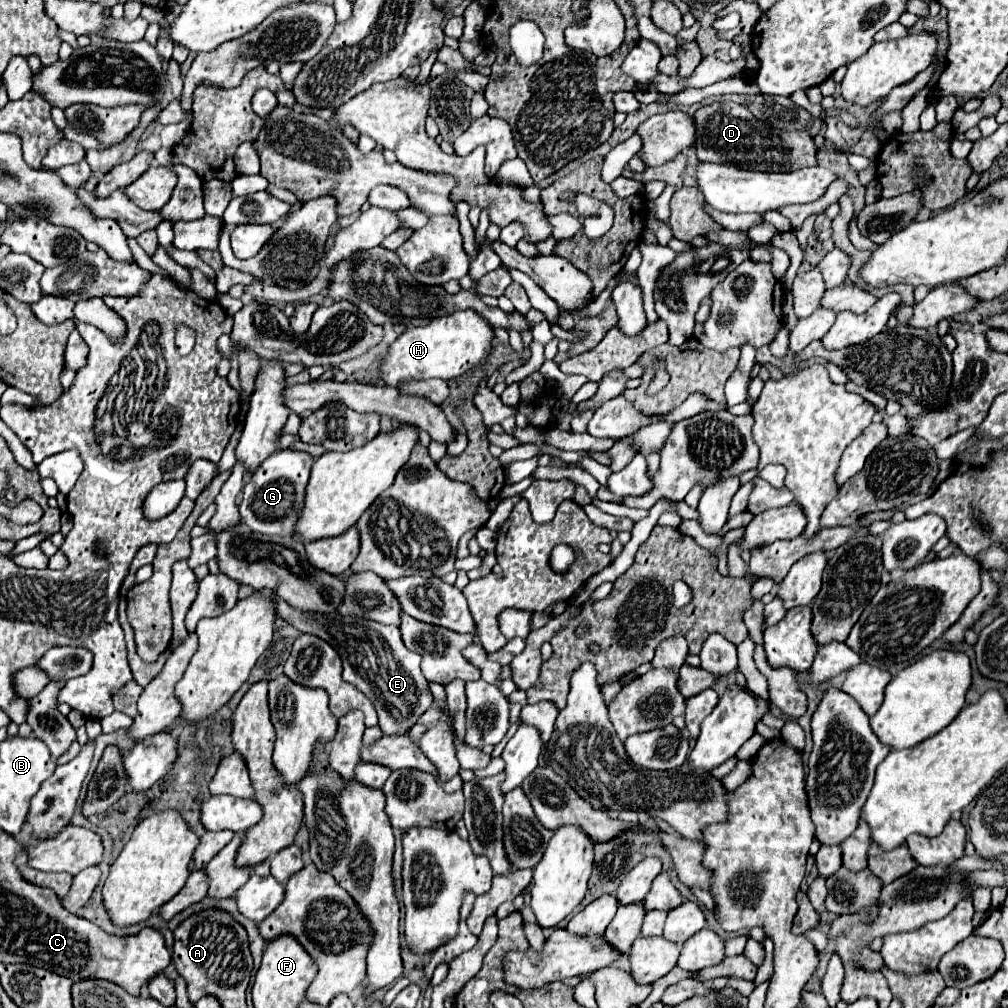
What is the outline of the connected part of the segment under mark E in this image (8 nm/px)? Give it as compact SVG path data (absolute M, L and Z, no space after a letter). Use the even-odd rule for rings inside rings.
M286 600L276 602L276 614L292 624L300 632L308 632L314 636L320 636L322 640L330 642L340 654L342 664L348 666L342 670L342 678L348 684L354 684L360 692L370 692L370 702L378 702L374 706L378 714L378 726L388 736L402 736L408 734L408 730L418 722L418 718L430 708L432 694L428 690L426 678L420 672L420 656L416 652L410 652L400 638L400 632L396 626L378 624L366 618L354 618L354 616L340 616L336 612L332 614L320 614L320 612L304 612L298 608L292 608Z

